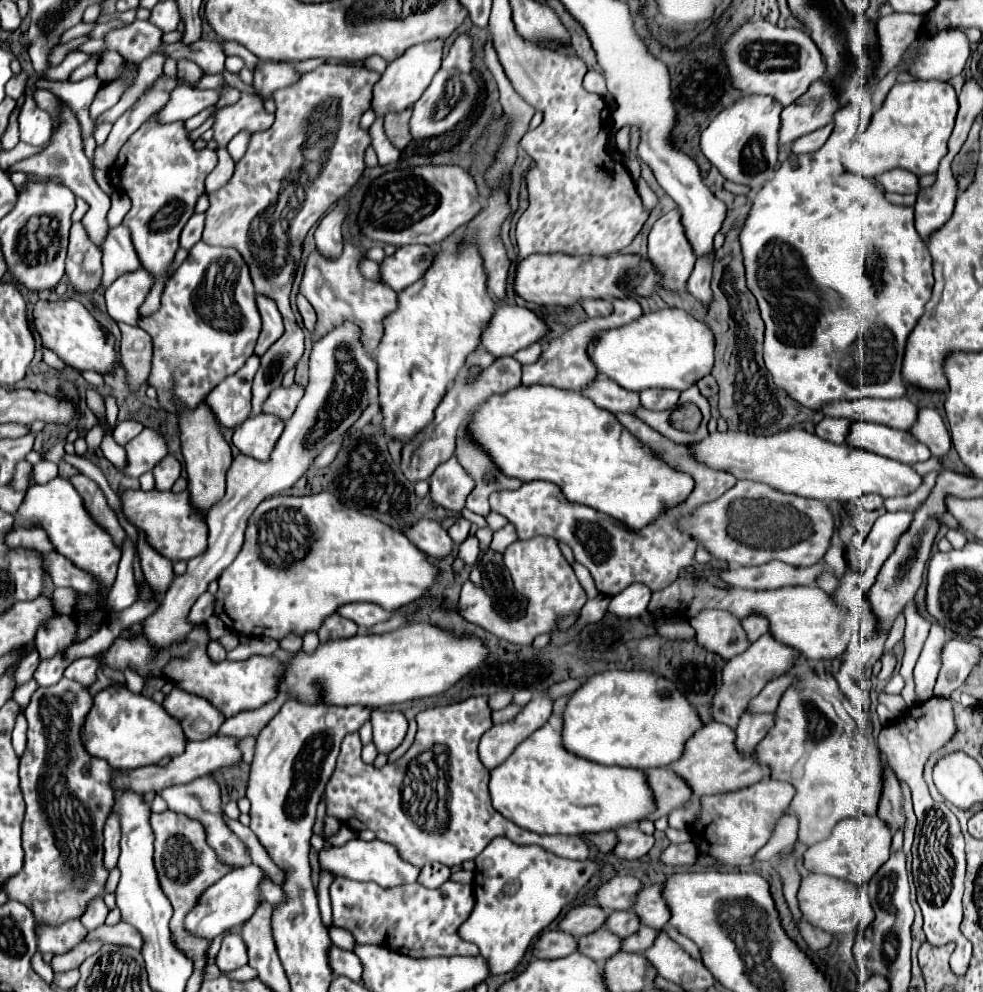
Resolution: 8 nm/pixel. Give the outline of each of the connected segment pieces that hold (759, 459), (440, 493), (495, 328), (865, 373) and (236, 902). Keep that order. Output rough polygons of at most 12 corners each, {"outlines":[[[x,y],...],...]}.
{"outlines":[[[801,429],[709,433],[695,457],[821,501],[909,495],[923,475]],[[455,457],[429,477],[429,497],[451,511],[475,487]],[[499,305],[481,345],[495,357],[541,341],[547,323],[519,305]],[[857,105],[753,197],[765,367],[813,411],[901,397],[913,209],[845,171]],[[229,871],[187,915],[193,935],[213,939],[261,905],[265,871]]]}

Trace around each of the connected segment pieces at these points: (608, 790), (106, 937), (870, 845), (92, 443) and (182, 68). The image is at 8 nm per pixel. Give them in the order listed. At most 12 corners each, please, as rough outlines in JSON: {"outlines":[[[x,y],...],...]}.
{"outlines":[[[549,721],[491,771],[493,807],[539,835],[649,819],[645,771],[563,747]],[[129,923],[101,925],[85,941],[143,947],[143,937]],[[847,817],[805,867],[859,885],[889,859],[891,827]],[[95,425],[85,437],[89,453],[99,449],[103,429]],[[177,61],[179,77],[197,83],[203,71],[193,61]]]}

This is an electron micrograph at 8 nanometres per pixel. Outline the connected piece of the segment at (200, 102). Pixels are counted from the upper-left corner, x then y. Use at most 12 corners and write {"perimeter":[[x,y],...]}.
{"perimeter":[[175,87],[157,123],[187,121],[217,103],[217,91]]}

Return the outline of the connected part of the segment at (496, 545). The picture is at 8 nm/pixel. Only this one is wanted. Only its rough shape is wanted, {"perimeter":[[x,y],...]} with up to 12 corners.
{"perimeter":[[511,523],[493,533],[491,549],[503,553],[517,541]]}

